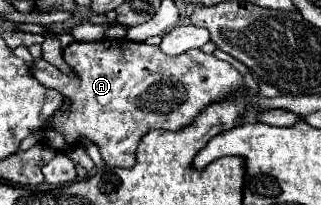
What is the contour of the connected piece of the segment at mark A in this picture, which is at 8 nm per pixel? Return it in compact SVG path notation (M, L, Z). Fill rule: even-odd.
M102 39L94 43L82 43L74 41L64 49L64 61L74 69L78 79L70 79L64 73L60 73L54 65L50 65L44 59L34 61L34 77L50 87L60 91L64 97L72 99L72 107L66 113L56 113L44 129L38 133L42 135L44 143L52 147L54 151L66 153L70 147L74 147L74 141L78 137L88 137L92 143L98 145L102 157L106 159L108 167L132 167L136 163L136 147L142 139L142 135L150 129L170 129L178 131L186 123L192 123L194 117L210 103L222 101L222 99L236 99L246 97L250 101L246 85L242 75L226 61L220 61L214 55L206 55L200 49L190 49L182 55L170 57L162 53L158 45L148 43L136 43L130 39Z

